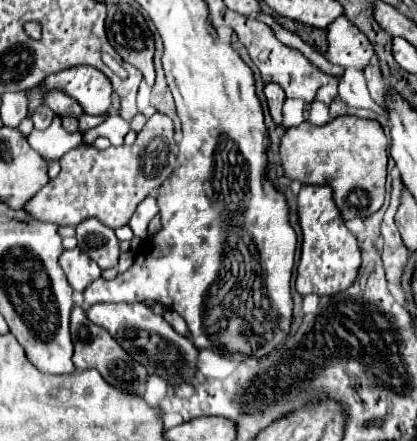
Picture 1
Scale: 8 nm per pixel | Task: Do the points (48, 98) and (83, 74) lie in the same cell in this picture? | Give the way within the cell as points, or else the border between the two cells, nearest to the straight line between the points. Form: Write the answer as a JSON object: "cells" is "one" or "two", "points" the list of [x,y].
{"cells":"two","points":[[45,91],[50,91],[51,89],[64,91],[69,97],[72,97],[72,100],[78,101],[83,106],[85,114]]}

